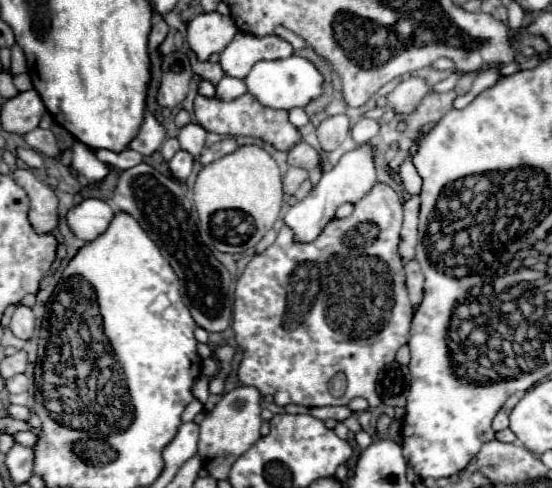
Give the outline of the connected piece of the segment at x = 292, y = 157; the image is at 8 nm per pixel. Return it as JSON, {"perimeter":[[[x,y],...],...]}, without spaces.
{"perimeter":[[[307,143],[295,145],[295,149],[287,153],[287,163],[293,165],[293,167],[301,167],[301,169],[309,171],[309,179],[311,179],[313,185],[317,185],[319,179],[321,179],[321,175],[323,175],[321,155],[319,155],[319,151],[315,151]]]}

